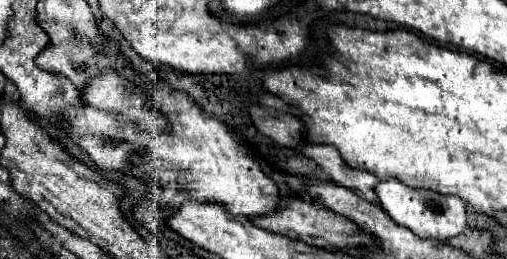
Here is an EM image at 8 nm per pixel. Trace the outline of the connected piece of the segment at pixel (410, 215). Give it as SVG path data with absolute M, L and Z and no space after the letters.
M398 178L380 180L374 192L380 200L380 206L388 212L388 216L400 226L410 228L420 238L444 242L461 234L466 228L466 202L462 202L458 196L444 196L424 188L410 188L402 184Z

